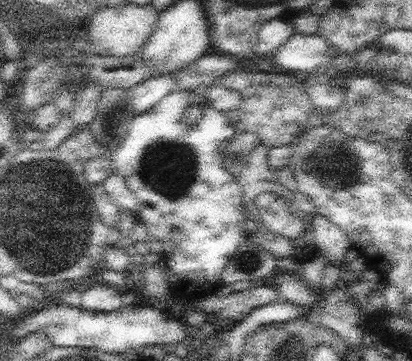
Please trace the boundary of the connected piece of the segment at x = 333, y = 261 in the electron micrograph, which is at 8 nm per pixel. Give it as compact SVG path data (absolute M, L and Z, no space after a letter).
M317 213L309 216L313 218L312 227L316 232L316 246L320 254L330 265L344 268L353 254L351 238L342 228L334 225L328 218Z

